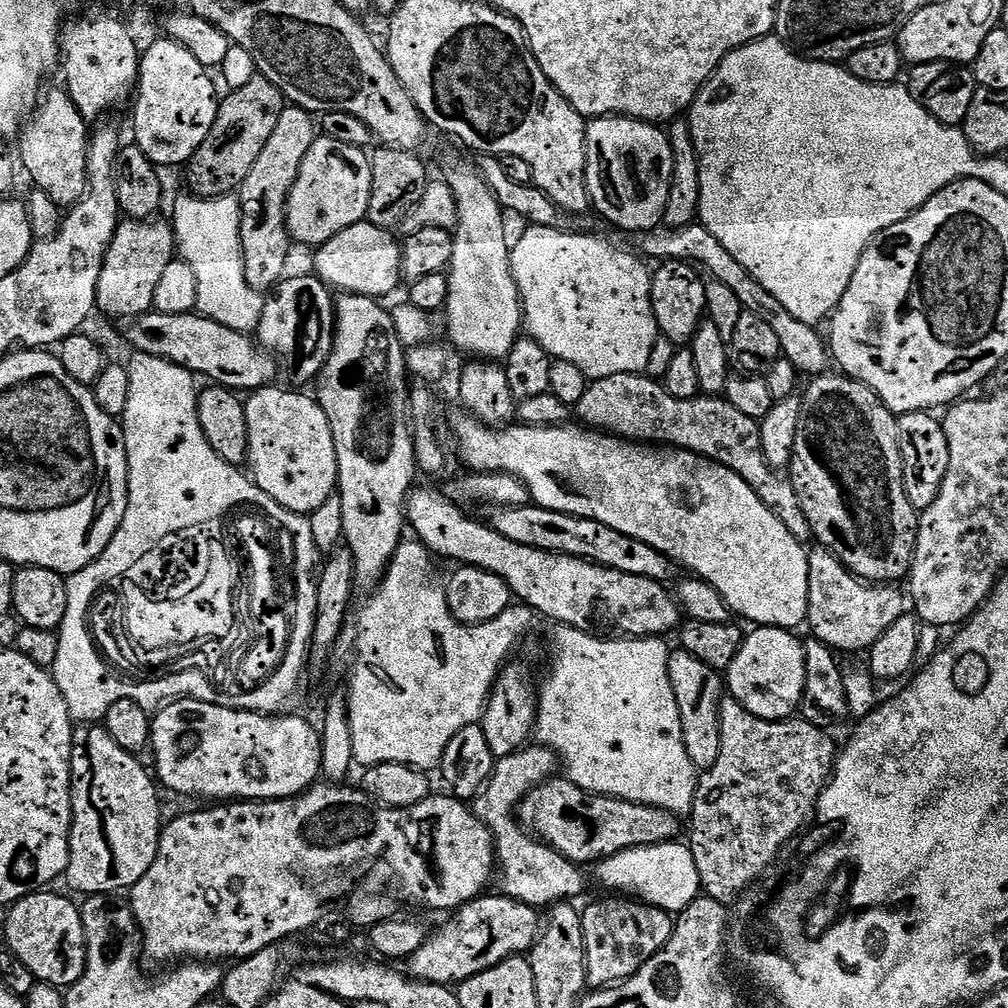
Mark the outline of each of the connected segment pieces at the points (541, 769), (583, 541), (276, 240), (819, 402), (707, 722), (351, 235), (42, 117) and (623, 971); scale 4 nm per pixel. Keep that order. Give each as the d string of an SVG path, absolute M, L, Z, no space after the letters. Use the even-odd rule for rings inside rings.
M525 746L519 752L497 759L487 786L476 795L474 811L477 818L492 831L492 840L496 844L499 891L526 906L544 910L553 904L576 898L572 896L582 895L584 876L577 865L558 854L543 840L531 835L518 819L519 806L528 791L543 784L558 768L555 752L543 746L532 747Z
M535 506L501 508L493 513L490 526L498 534L510 538L510 542L518 542L522 546L530 546L543 552L553 552L559 556L589 560L592 564L622 570L622 574L634 574L638 578L650 578L661 582L677 579L677 565L669 556L654 550L654 546L646 546L646 542L638 542L638 538L630 538L630 534L610 530L610 526L594 518L571 516L558 510L546 510Z
M285 106L278 118L278 126L274 126L274 134L270 134L262 154L258 154L258 162L254 162L238 190L244 274L248 286L258 293L267 293L285 279L290 241L284 222L284 203L298 178L298 170L302 170L302 158L306 158L306 150L310 150L317 135L318 124L313 113L304 108Z
M843 374L832 375L815 377L800 396L798 438L794 438L790 465L794 494L798 494L802 514L806 514L806 522L810 522L810 530L819 547L833 552L859 580L892 586L903 581L912 569L912 552L916 549L920 525L919 515L914 506L910 506L902 482L898 417L861 380Z
M683 650L668 653L670 686L674 686L674 698L678 698L678 714L682 718L682 738L686 742L686 754L698 770L707 770L718 762L722 750L720 737L720 701L726 692L721 673L715 672L706 662L698 662L694 654Z
M370 223L355 224L330 238L325 244L319 245L316 252L315 275L329 289L340 294L351 294L354 296L371 296L373 298L385 298L402 284L400 271L401 241L392 237L393 233L386 228L379 228Z
M63 87L45 91L34 111L23 121L18 133L20 160L35 187L41 188L62 210L67 210L82 198L87 188L86 158L90 124L74 106Z
M631 898L608 899L612 900L600 900L582 912L587 987L592 990L629 980L672 937L674 920L669 913Z

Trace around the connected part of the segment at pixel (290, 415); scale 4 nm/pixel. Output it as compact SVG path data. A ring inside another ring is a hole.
M269 386L255 389L252 397L244 400L246 410L246 430L248 431L248 462L251 479L278 506L291 512L311 514L322 506L337 491L338 458L334 450L334 434L330 434L330 422L324 417L319 402L311 395L303 396L303 391L287 392L284 388Z

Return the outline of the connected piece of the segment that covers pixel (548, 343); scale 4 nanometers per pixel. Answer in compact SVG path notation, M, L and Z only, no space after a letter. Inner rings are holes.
M537 224L525 229L517 240L515 237L510 251L512 277L520 295L522 324L531 340L538 342L553 360L578 366L589 381L610 378L610 374L643 373L658 335L652 309L652 272L643 264L645 261L596 236L579 236L576 232Z

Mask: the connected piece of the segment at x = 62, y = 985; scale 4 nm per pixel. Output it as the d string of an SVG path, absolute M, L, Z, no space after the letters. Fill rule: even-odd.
M52 891L31 892L29 896L23 896L7 909L3 943L11 952L18 954L22 966L26 966L26 970L30 970L30 974L36 977L39 983L52 984L58 989L67 990L74 982L78 982L78 978L82 978L86 970L86 930L82 926L82 914L77 901L67 900Z

